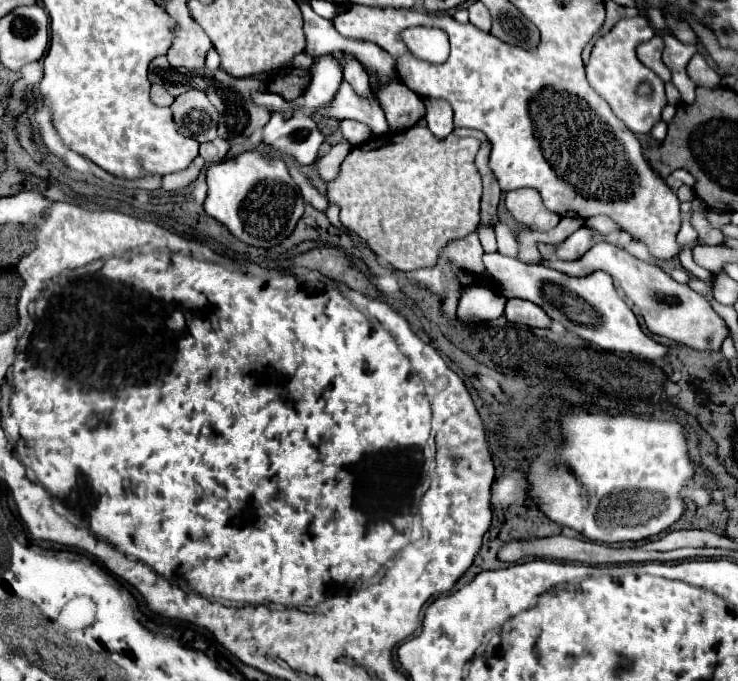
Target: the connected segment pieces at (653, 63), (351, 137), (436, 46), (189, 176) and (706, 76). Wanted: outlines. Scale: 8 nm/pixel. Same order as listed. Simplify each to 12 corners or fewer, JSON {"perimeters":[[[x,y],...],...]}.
{"perimeters":[[[661,36],[637,46],[637,58],[663,82],[671,72],[661,62]],[[341,120],[339,130],[351,146],[363,144],[369,128]],[[409,28],[407,48],[421,60],[445,62],[449,40],[439,28]],[[197,156],[185,170],[165,176],[161,190],[183,192],[205,162]],[[694,54],[686,70],[695,86],[717,88],[719,74],[701,54]]]}

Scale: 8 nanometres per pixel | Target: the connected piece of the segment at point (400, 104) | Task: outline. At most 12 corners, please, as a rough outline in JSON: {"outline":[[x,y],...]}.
{"outline":[[397,80],[375,94],[391,130],[425,116],[423,100]]}

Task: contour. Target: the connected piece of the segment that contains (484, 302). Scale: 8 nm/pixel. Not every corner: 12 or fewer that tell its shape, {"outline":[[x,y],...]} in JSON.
{"outline":[[467,288],[459,300],[461,322],[487,322],[503,314],[505,296]]}

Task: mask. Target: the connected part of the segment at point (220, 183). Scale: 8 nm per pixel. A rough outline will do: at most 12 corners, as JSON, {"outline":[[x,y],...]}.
{"outline":[[283,160],[207,168],[203,210],[243,244],[279,246],[305,204]]}

